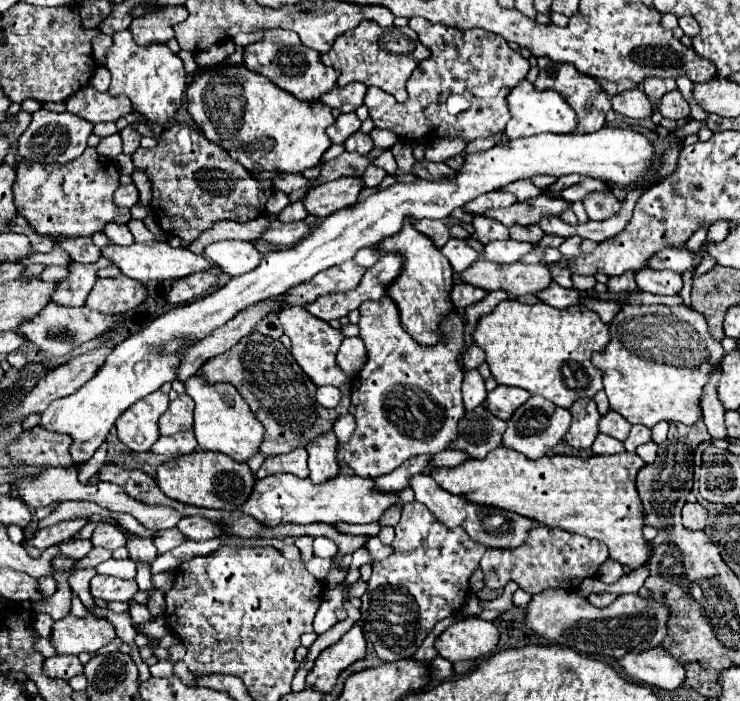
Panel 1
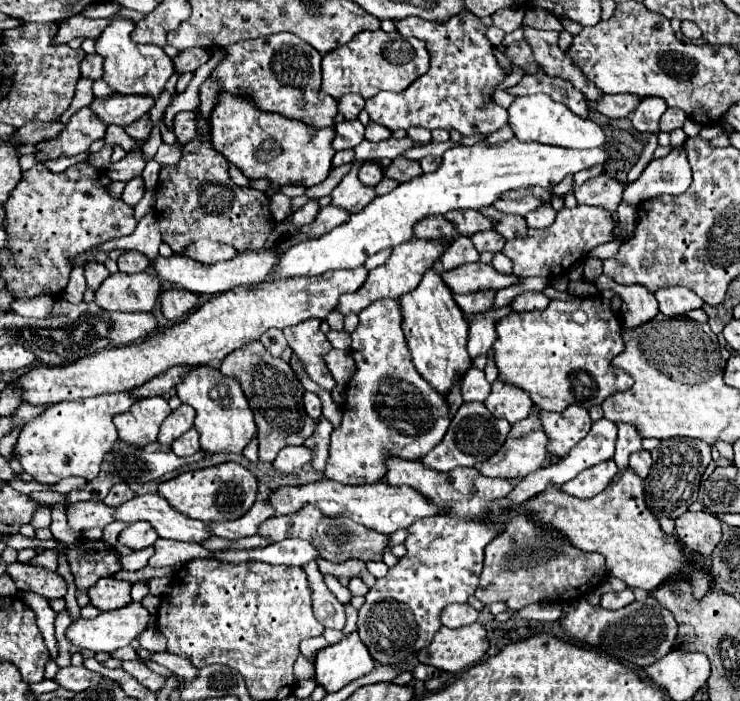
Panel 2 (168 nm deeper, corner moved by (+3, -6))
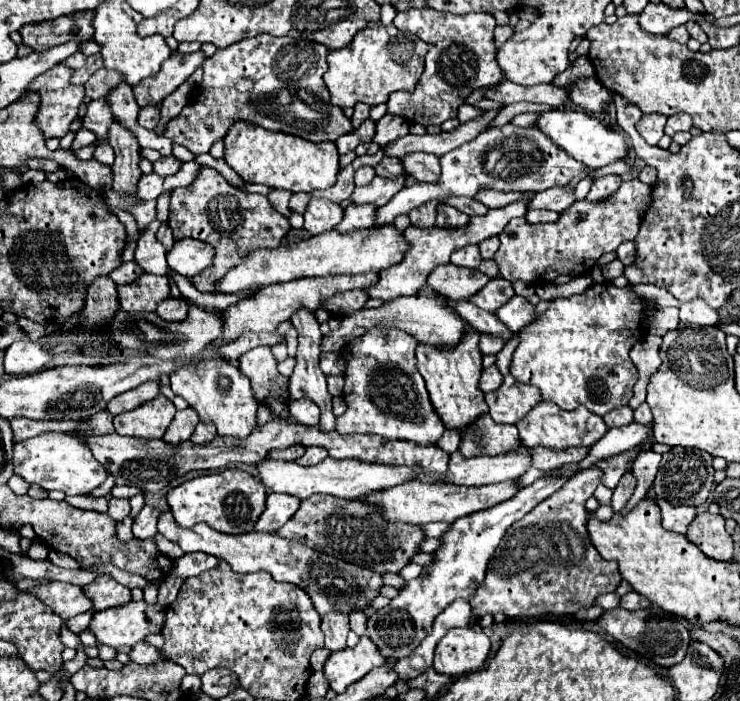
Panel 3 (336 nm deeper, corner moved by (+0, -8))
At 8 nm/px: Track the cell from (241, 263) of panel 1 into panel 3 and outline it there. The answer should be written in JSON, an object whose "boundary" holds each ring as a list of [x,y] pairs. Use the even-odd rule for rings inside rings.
{"boundary":[[[194,238],[176,240],[172,250],[168,252],[168,266],[186,278],[192,278],[204,268],[208,268],[212,260],[214,260],[214,248]]]}

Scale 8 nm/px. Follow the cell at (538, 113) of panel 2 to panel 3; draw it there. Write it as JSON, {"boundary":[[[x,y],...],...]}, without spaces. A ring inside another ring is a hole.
{"boundary":[[[552,110],[552,112],[542,112],[540,120],[534,124],[538,126],[552,142],[562,146],[572,158],[578,162],[584,162],[588,170],[598,170],[602,166],[608,166],[612,162],[624,160],[628,154],[628,144],[622,134],[616,130],[606,128],[598,118],[582,112],[582,110]]]}

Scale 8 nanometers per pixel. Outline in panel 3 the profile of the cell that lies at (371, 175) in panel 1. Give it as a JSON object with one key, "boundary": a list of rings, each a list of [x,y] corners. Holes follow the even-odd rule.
{"boundary":[[[362,166],[362,168],[358,168],[356,174],[354,174],[354,184],[356,184],[356,186],[366,186],[366,184],[372,182],[374,176],[376,176],[374,168],[370,168],[370,166]]]}

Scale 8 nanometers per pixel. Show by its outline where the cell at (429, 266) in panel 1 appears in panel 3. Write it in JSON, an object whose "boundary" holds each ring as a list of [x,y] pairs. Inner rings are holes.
{"boundary":[[[470,330],[462,338],[458,346],[452,348],[436,348],[436,346],[424,346],[420,344],[416,348],[418,358],[418,372],[426,380],[426,390],[430,394],[430,402],[442,420],[444,428],[462,432],[478,414],[486,414],[486,402],[484,394],[478,388],[480,372],[482,372],[482,354],[478,350],[478,334]]]}

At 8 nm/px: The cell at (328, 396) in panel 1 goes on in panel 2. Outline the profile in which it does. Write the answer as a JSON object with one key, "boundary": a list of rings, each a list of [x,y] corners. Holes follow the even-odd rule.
{"boundary":[[[305,392],[305,410],[311,418],[319,418],[321,416],[321,398],[313,392]]]}

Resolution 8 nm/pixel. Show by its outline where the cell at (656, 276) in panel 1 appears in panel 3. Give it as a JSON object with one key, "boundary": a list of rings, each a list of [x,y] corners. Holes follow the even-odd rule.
{"boundary":[[[692,300],[680,306],[680,320],[684,324],[694,324],[694,326],[716,326],[720,316],[706,302]]]}

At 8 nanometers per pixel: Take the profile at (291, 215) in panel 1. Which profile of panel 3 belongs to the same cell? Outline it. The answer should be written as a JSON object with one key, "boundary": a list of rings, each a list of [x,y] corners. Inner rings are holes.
{"boundary":[[[312,198],[308,204],[308,210],[304,214],[304,228],[310,234],[322,234],[328,230],[334,230],[338,222],[344,218],[344,208],[340,204],[334,204],[324,198]]]}

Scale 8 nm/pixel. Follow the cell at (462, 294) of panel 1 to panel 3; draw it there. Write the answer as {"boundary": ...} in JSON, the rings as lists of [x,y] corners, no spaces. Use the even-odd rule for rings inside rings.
{"boundary":[[[494,278],[490,284],[486,284],[478,294],[470,298],[472,304],[476,304],[482,310],[496,312],[500,306],[504,306],[514,296],[514,288],[504,278]]]}

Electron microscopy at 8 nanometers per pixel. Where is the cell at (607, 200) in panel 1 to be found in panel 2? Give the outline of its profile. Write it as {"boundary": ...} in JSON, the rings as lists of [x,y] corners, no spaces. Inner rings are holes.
{"boundary":[[[605,174],[587,180],[581,188],[575,190],[575,198],[579,204],[603,208],[611,212],[613,216],[617,216],[621,194],[623,194],[623,186],[615,178],[605,176]]]}

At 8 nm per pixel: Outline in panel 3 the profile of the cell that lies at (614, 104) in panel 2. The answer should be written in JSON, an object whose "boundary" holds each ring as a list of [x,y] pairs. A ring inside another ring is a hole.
{"boundary":[[[592,74],[588,78],[578,78],[572,86],[566,88],[570,94],[570,100],[584,108],[586,112],[598,114],[598,112],[606,112],[606,102],[612,100],[610,92],[598,82],[598,78]]]}

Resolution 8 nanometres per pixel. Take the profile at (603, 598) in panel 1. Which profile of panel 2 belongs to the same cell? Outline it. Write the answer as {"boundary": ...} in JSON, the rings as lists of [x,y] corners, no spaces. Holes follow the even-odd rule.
{"boundary":[[[625,588],[623,592],[609,592],[609,594],[603,594],[599,604],[601,604],[603,608],[607,608],[607,610],[619,610],[619,608],[631,604],[633,600],[635,600],[635,596],[633,596],[631,588]]]}

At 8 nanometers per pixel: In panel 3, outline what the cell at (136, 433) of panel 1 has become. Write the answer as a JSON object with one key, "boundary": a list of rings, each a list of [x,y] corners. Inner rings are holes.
{"boundary":[[[158,394],[142,406],[114,416],[114,430],[122,436],[140,436],[140,438],[162,438],[168,424],[172,422],[176,408],[172,400]]]}

